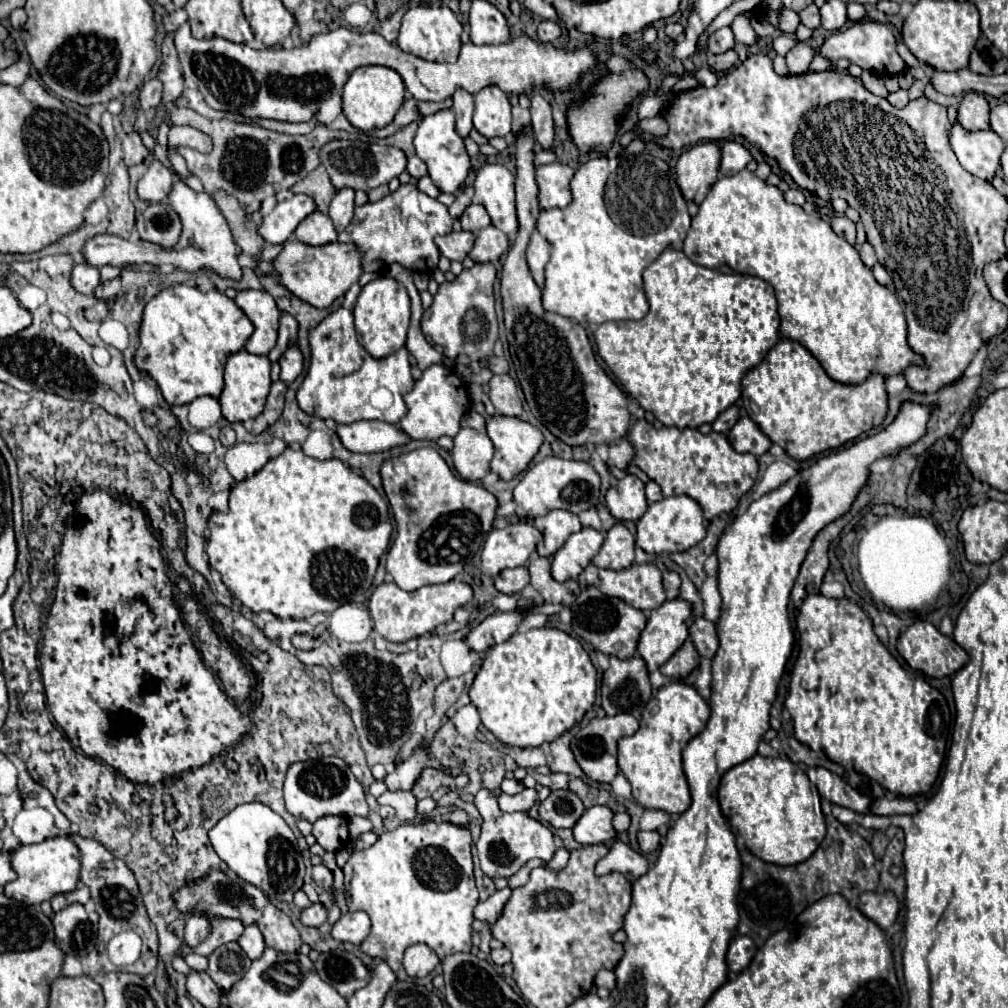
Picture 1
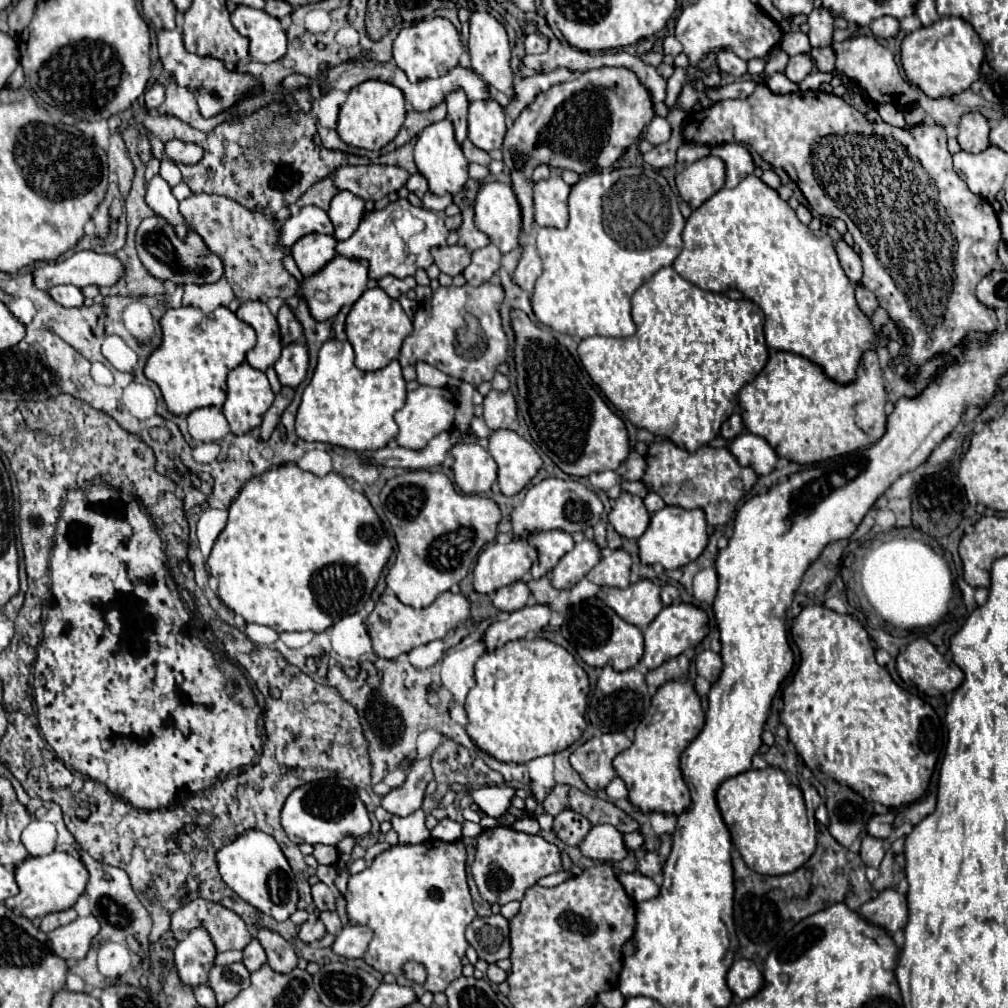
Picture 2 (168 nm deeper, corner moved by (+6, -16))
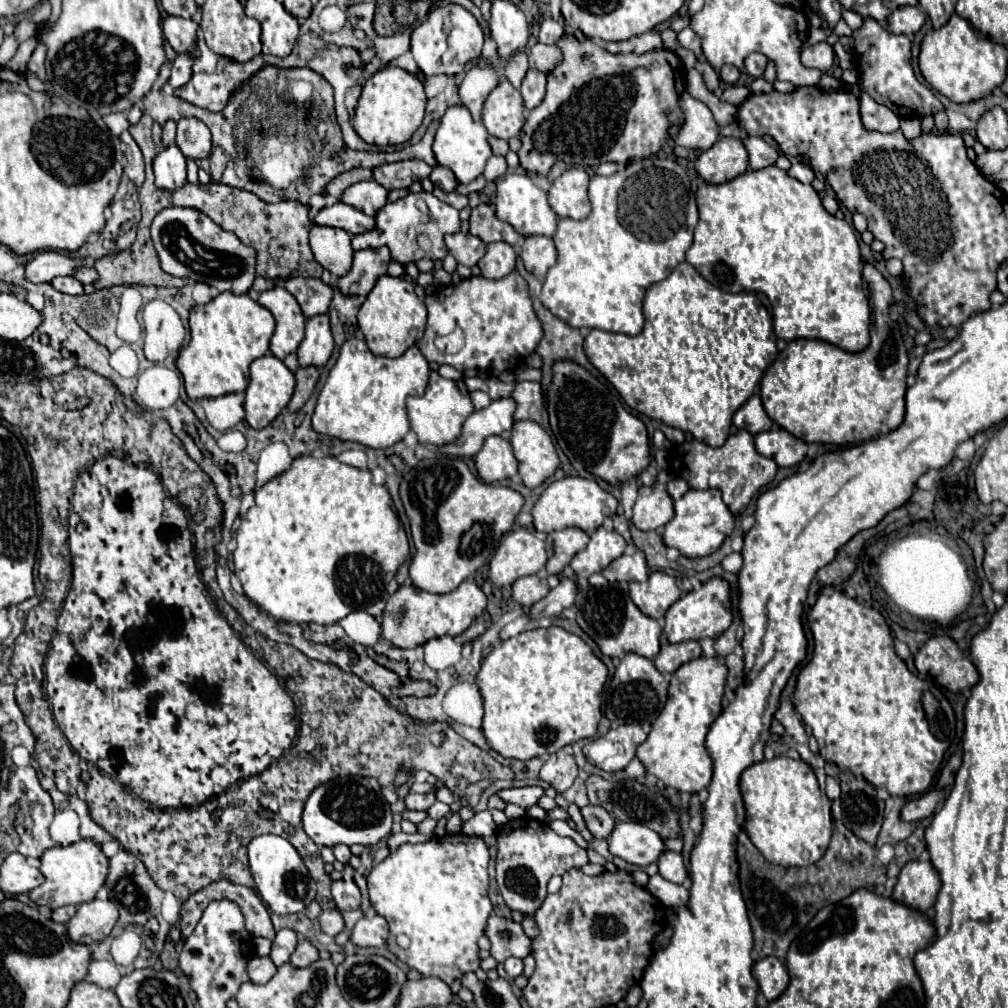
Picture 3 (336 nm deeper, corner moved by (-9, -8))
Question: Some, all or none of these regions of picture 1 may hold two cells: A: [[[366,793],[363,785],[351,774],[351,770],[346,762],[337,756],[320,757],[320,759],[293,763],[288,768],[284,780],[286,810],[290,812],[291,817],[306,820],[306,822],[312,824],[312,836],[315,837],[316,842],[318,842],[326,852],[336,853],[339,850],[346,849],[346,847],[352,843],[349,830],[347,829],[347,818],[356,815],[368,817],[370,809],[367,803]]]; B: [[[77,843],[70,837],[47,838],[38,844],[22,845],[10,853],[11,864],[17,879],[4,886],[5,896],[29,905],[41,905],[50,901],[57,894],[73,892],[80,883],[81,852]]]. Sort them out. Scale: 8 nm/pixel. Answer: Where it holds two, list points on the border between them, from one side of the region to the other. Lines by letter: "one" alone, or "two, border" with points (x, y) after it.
A: two, border (346, 818), (343, 815), (325, 815), (312, 824)
B: one

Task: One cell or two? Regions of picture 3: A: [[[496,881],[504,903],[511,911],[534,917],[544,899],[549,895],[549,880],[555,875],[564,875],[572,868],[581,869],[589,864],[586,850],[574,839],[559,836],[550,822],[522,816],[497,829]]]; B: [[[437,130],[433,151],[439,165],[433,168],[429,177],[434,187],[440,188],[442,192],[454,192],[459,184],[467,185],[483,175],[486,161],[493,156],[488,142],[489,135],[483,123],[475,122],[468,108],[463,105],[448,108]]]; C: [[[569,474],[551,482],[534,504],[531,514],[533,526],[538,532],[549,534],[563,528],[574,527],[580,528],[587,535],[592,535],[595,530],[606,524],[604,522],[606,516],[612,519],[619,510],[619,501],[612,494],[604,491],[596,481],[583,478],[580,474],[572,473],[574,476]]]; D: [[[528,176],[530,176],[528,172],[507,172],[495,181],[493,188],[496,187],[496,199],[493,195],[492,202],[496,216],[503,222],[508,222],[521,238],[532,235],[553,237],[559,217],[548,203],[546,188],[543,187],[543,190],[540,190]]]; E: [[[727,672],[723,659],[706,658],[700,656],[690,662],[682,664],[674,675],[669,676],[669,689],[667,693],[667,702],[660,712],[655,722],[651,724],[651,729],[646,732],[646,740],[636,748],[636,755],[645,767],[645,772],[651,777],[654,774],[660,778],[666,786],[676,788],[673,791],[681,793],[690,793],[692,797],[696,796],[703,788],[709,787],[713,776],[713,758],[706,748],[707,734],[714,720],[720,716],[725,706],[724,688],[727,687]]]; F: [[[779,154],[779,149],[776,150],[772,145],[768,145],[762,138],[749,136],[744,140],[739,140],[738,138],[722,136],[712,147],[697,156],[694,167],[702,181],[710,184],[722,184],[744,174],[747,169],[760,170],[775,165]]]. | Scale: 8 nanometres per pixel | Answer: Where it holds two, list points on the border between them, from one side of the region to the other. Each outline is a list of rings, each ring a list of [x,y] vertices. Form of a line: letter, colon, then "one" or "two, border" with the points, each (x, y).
A: one
B: two, border (439, 165), (446, 166), (459, 183)
C: one
D: one
E: one
F: two, border (743, 140), (747, 154), (749, 168)

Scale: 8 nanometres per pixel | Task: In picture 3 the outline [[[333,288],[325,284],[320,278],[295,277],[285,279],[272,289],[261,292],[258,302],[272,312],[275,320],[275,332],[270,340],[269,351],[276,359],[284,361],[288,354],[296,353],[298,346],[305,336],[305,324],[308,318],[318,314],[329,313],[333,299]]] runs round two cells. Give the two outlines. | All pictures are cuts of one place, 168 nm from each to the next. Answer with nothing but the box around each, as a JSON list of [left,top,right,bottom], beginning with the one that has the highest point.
[[282,278,334,319],[258,285,305,361]]

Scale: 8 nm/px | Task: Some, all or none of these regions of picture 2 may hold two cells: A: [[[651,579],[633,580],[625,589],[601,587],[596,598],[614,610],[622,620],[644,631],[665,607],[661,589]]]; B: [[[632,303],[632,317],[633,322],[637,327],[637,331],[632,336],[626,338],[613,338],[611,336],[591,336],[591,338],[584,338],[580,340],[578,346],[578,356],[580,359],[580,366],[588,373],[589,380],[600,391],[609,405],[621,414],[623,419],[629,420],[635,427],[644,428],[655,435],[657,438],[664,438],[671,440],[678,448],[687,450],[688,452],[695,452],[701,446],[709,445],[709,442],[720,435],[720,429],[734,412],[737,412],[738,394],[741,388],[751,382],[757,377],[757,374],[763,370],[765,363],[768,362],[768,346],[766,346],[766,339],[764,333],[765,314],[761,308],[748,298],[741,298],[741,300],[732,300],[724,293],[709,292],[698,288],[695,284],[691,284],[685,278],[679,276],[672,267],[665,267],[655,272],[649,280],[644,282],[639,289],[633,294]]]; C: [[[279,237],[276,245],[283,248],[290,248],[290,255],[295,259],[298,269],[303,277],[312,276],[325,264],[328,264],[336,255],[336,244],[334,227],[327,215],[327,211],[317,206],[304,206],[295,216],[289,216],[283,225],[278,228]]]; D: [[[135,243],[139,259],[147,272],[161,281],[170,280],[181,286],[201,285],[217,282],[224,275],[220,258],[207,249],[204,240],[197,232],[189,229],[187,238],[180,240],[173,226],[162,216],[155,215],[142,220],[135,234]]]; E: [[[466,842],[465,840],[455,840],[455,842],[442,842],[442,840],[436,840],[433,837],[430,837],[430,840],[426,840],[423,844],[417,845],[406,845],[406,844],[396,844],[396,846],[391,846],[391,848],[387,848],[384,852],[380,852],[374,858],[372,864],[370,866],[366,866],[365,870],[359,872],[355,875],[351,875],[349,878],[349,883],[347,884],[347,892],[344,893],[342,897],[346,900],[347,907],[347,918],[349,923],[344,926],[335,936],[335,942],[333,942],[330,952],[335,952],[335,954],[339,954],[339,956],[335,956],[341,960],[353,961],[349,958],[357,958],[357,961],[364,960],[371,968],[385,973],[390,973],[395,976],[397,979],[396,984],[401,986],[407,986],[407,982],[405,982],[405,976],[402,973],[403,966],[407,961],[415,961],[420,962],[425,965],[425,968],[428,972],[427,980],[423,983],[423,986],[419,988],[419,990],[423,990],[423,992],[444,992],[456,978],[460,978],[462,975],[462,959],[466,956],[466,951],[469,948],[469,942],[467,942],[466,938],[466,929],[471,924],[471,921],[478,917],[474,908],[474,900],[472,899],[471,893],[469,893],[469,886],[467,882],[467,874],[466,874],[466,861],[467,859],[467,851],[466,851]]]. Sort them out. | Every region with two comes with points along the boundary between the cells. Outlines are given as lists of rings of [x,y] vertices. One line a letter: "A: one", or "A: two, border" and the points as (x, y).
A: one
B: one
C: two, border (332, 235), (320, 232), (306, 233), (290, 249)
D: one
E: two, border (348, 925), (362, 924), (372, 931), (372, 937), (367, 944), (362, 959)

